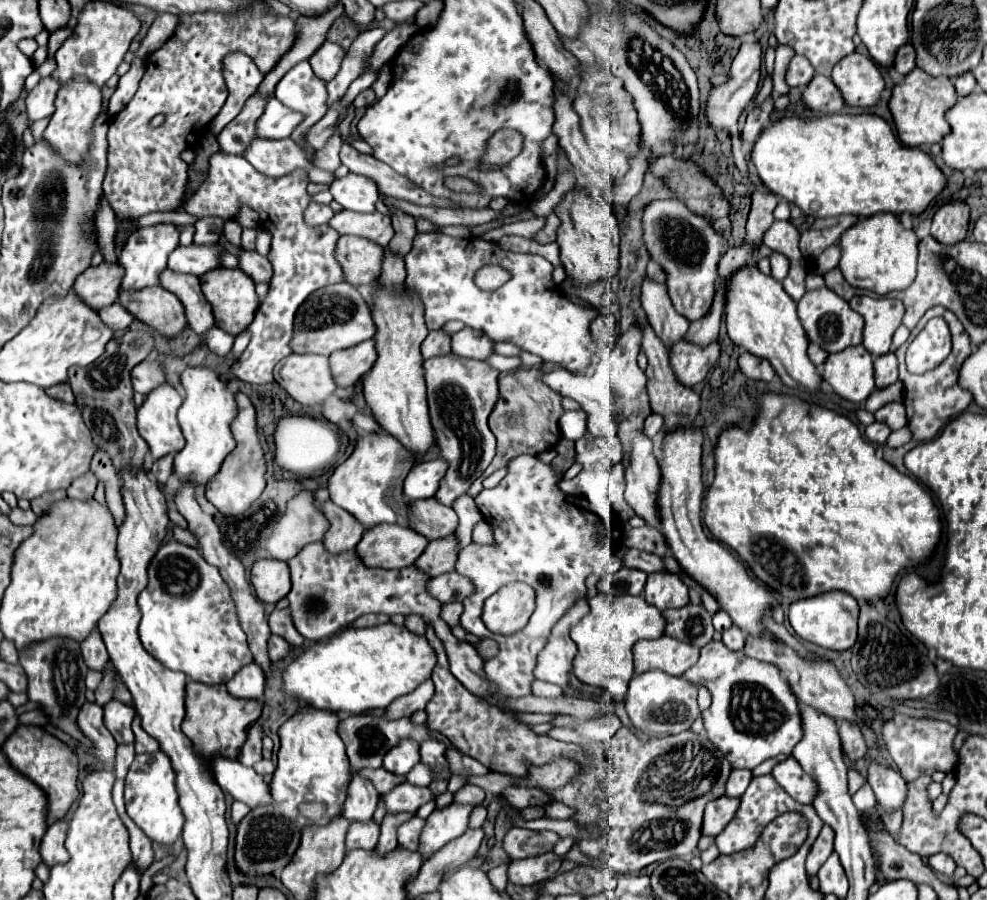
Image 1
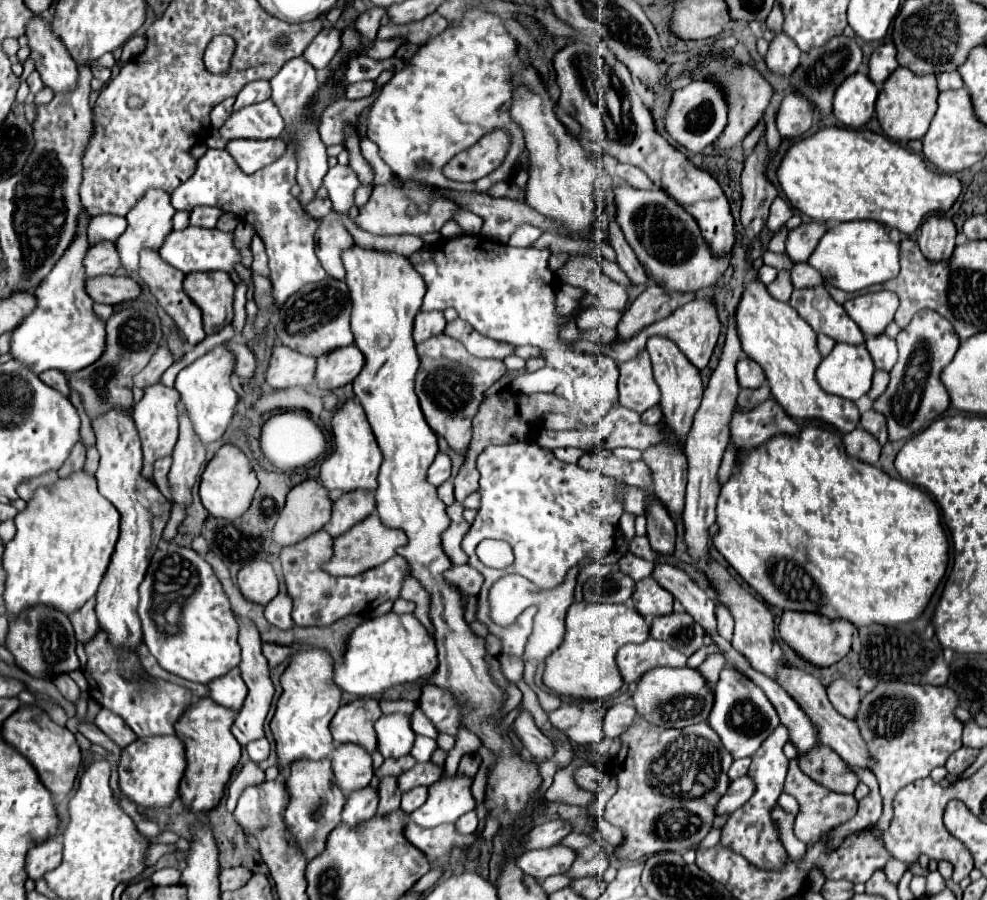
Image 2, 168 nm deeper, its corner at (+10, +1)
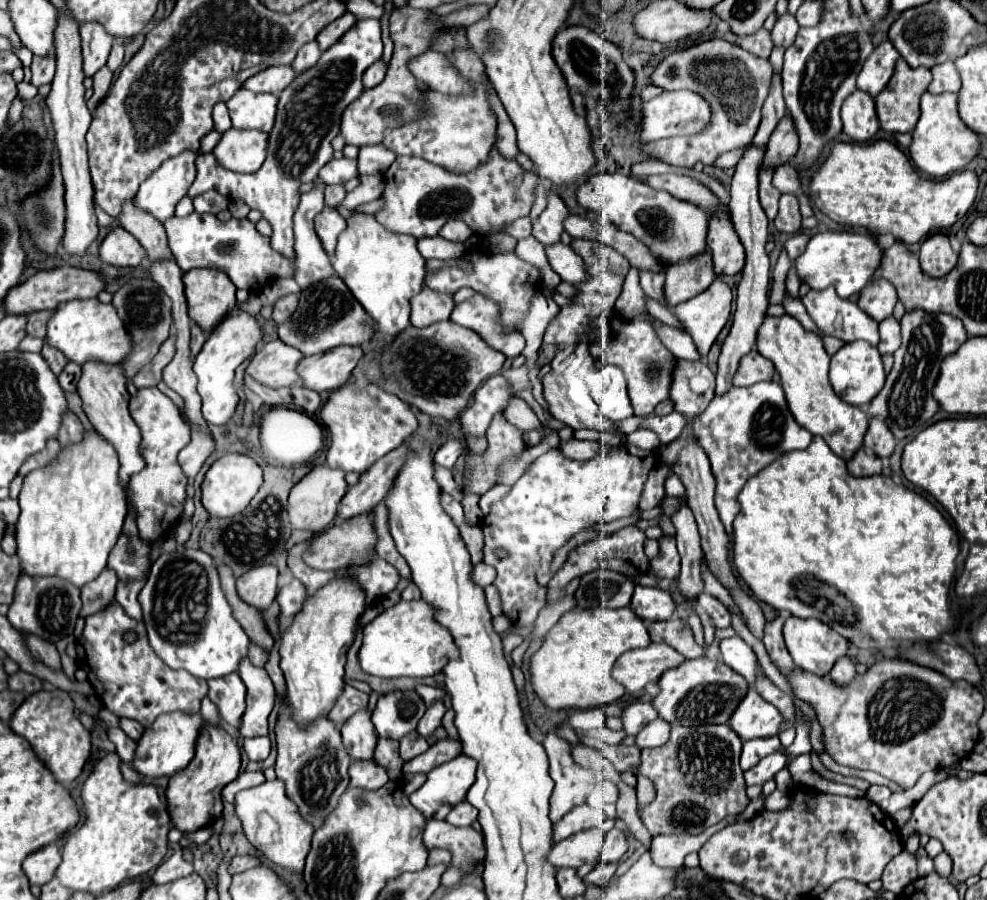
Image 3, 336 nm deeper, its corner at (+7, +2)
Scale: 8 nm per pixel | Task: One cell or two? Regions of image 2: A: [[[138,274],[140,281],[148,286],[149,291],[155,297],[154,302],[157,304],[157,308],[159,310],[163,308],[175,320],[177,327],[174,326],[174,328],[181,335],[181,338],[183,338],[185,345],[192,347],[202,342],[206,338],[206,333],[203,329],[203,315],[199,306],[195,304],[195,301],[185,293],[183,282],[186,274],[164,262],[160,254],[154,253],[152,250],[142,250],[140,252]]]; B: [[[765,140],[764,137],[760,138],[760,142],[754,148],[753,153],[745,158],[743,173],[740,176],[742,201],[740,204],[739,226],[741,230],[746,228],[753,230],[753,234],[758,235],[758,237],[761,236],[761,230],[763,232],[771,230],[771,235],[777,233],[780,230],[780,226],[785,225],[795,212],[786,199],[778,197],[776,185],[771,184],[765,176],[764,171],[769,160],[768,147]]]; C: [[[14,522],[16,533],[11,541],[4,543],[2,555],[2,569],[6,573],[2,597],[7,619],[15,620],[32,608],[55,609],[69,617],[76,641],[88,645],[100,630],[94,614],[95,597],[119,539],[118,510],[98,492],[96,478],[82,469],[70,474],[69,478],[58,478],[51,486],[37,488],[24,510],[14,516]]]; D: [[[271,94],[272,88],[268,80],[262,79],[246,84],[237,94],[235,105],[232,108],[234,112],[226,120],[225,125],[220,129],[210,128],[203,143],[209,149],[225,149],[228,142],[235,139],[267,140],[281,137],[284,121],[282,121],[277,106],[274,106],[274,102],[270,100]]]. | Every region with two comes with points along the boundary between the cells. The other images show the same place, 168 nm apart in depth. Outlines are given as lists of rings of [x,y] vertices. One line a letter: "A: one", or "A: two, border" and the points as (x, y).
A: one
B: two, border (777, 196), (770, 203), (765, 223), (766, 229)
C: two, border (94, 598), (87, 601), (69, 617)
D: two, border (269, 99), (258, 101), (255, 104), (247, 105), (234, 111)

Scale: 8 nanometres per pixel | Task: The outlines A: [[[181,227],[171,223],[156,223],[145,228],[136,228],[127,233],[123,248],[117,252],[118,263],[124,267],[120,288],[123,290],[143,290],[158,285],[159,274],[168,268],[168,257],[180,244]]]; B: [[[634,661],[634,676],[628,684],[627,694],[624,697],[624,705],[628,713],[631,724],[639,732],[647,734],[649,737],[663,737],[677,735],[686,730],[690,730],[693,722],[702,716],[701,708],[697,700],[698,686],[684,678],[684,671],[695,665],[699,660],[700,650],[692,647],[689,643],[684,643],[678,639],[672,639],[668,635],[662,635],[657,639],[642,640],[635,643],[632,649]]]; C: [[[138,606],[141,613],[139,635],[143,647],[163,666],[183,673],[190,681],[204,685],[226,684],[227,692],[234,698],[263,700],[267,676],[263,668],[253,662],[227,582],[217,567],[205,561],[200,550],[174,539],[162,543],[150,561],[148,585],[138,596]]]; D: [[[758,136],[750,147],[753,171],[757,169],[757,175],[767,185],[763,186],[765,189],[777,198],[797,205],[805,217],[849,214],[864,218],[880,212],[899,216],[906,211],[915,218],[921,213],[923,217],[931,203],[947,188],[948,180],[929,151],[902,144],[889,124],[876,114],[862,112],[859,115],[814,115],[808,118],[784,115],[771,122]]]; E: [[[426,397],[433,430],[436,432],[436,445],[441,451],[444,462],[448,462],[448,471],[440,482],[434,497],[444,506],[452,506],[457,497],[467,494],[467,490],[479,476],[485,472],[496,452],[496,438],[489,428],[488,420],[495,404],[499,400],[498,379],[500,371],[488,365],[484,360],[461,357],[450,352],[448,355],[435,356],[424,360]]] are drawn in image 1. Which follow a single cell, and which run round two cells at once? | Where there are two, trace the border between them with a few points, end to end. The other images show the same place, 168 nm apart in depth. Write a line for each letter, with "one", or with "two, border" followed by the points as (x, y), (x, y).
A: one
B: two, border (634, 674), (652, 669), (660, 669), (669, 674), (683, 676)
C: two, border (252, 662), (245, 664), (225, 683)
D: one
E: one

